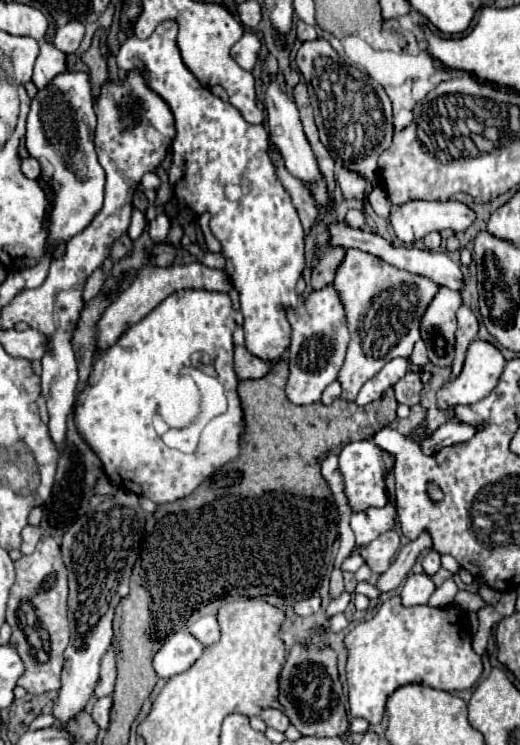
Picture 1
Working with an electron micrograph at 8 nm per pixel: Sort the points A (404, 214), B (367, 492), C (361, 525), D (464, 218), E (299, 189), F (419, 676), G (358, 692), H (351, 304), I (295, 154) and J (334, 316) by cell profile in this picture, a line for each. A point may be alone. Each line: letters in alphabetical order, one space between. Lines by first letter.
A D
B
C
E
F G
H
I
J

